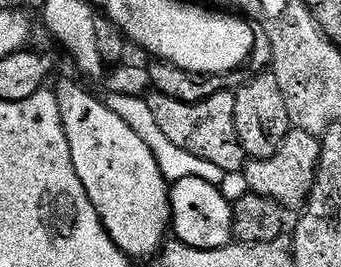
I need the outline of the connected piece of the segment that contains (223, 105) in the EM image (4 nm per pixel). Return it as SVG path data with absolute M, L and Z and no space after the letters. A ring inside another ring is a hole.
M152 91L146 97L150 113L154 115L158 128L174 145L197 158L213 162L224 172L242 172L249 157L237 138L235 125L235 92L218 92L205 102L177 102L177 98L165 98L165 94Z

